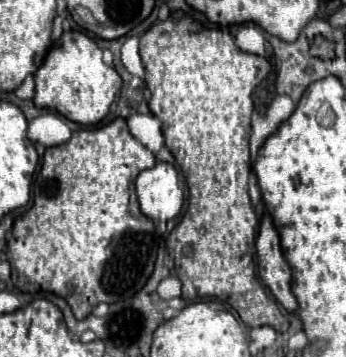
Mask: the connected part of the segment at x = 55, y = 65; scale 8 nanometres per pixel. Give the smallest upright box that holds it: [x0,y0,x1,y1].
[34,31,122,125]

